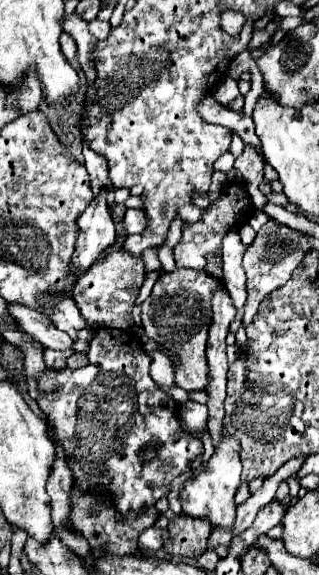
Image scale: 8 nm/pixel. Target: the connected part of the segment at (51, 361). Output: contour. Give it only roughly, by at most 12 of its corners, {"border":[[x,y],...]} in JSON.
{"border":[[45,348],[45,364],[49,368],[65,368],[69,350]]}

